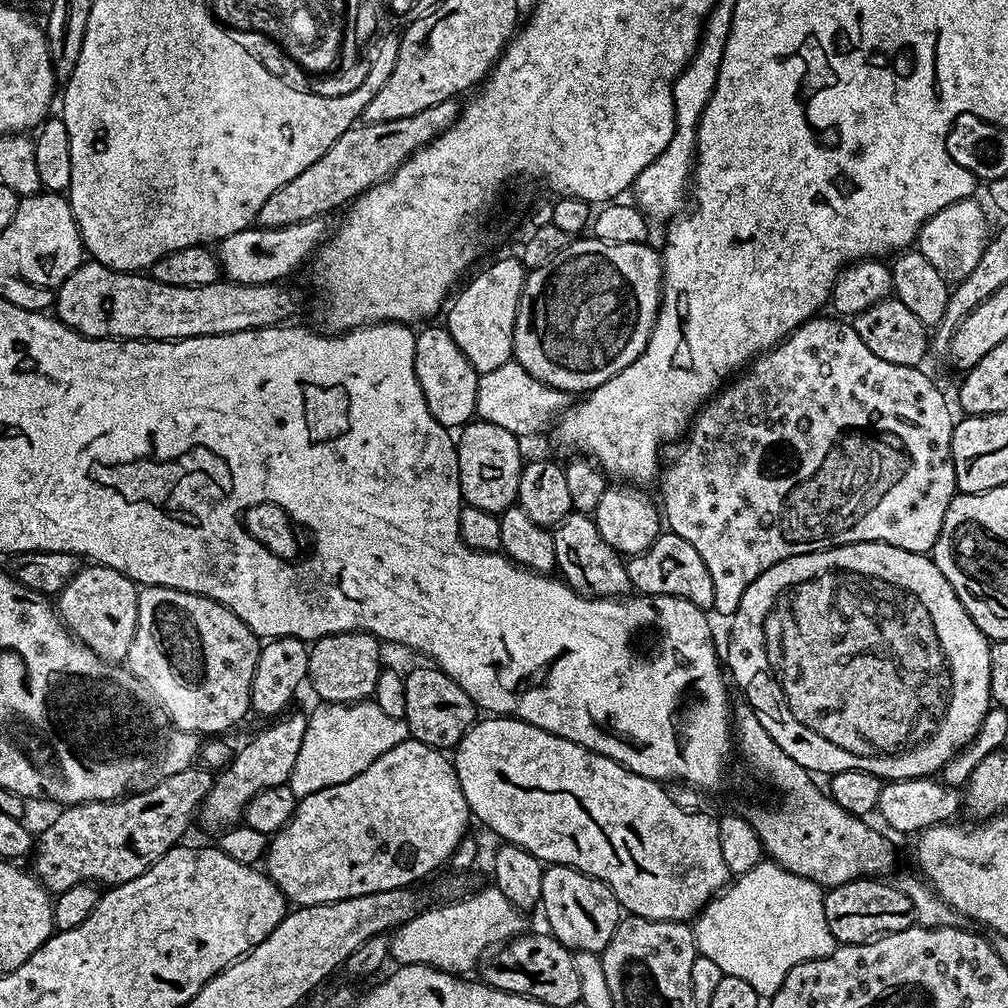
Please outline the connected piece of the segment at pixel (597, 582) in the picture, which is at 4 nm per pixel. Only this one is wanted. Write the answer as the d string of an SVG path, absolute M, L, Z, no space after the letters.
M575 510L568 512L566 518L562 518L562 522L551 529L551 533L559 575L578 595L623 598L633 591L625 557L602 539L596 521L589 513Z

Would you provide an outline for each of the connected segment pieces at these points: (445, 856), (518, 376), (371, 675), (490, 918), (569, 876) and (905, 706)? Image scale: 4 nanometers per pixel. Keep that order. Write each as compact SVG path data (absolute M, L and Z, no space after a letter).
M409 738L398 746L394 746L394 750L386 750L386 754L382 754L382 758L378 758L370 766L366 766L366 770L362 770L362 774L350 778L350 782L342 782L338 786L330 786L317 792L311 792L308 796L299 797L290 822L286 822L283 830L275 833L269 839L268 850L262 857L262 864L268 873L268 877L284 892L284 899L296 906L333 904L346 898L358 898L362 894L378 894L382 890L407 888L415 885L417 883L415 880L420 880L423 876L438 871L443 864L447 865L456 853L457 848L460 847L460 843L466 838L467 832L464 831L468 828L470 813L466 798L462 794L462 786L456 777L453 761L449 757L447 760L444 756L447 755L443 751Z
M515 363L498 366L498 370L490 370L481 375L478 382L478 402L476 416L486 422L500 424L502 430L510 430L517 434L523 432L540 432L548 419L555 421L566 404L565 392L557 388L548 389L545 384L533 381L525 376L523 370Z
M339 632L315 641L308 649L308 678L321 701L329 704L359 704L375 697L378 686L381 641L368 632Z
M488 886L481 892L474 893L473 896L468 894L451 902L440 902L437 908L425 907L410 922L406 922L401 928L397 928L391 933L390 956L393 961L396 960L397 965L421 964L443 972L468 974L471 973L468 971L476 963L478 963L477 965L481 963L482 957L489 950L503 945L507 941L515 940L517 936L521 935L525 931L524 920L526 920L525 913L518 911L506 899L506 894L502 894L494 886Z
M550 864L545 867L539 907L544 908L544 916L548 919L547 931L573 953L603 954L622 919L619 902L601 880L565 864Z
M873 542L847 544L821 552L791 556L770 566L770 570L758 574L758 578L750 582L730 624L732 637L728 640L727 671L730 676L732 671L737 686L744 691L743 699L758 714L758 722L762 722L766 734L770 734L770 738L774 738L774 742L782 746L782 750L790 754L790 758L794 758L798 766L807 768L813 774L862 770L880 777L884 782L932 776L943 769L944 763L954 753L963 750L972 741L989 715L988 708L992 704L990 641L972 621L958 594L954 594L954 586L950 586L942 570L938 570L936 561L923 552L911 552L898 546Z

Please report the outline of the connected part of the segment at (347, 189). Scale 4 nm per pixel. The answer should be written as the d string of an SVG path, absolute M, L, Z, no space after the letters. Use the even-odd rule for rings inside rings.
M453 98L426 106L426 110L410 114L410 118L377 124L360 122L348 128L336 139L334 146L314 162L314 166L306 166L298 178L286 182L286 186L274 190L274 194L262 202L262 210L258 210L255 223L262 228L294 226L298 222L327 217L327 212L335 208L343 209L368 188L387 180L398 166L402 166L402 162L406 162L406 158L445 132L460 115L461 107L461 101Z

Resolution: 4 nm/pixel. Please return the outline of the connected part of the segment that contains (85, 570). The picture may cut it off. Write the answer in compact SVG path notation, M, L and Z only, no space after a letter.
M95 562L81 567L58 593L58 615L65 628L96 656L127 661L138 622L138 585L126 574Z

